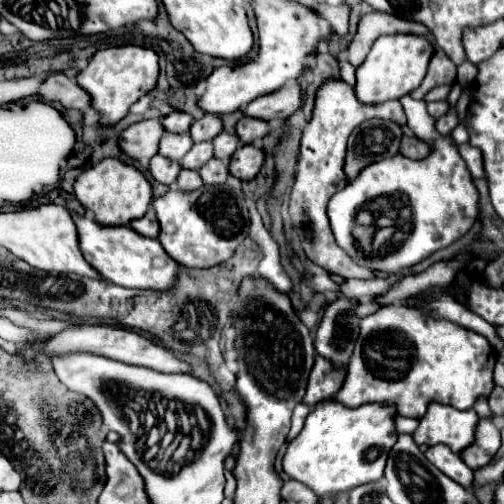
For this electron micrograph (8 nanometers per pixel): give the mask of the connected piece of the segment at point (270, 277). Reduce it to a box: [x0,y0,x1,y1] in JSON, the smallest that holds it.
[251,214,293,294]

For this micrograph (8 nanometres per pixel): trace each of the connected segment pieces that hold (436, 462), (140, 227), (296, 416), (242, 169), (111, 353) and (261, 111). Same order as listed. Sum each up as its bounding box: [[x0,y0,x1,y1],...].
[[425,444,473,488],[131,208,159,238],[289,402,311,440],[229,144,265,180],[43,326,191,374],[243,84,303,122]]

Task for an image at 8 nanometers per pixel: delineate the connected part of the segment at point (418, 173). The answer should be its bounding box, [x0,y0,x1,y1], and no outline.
[327,96,479,272]

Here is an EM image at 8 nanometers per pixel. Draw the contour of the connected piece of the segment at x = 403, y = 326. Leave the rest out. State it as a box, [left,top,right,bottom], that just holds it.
[335,306,497,418]

